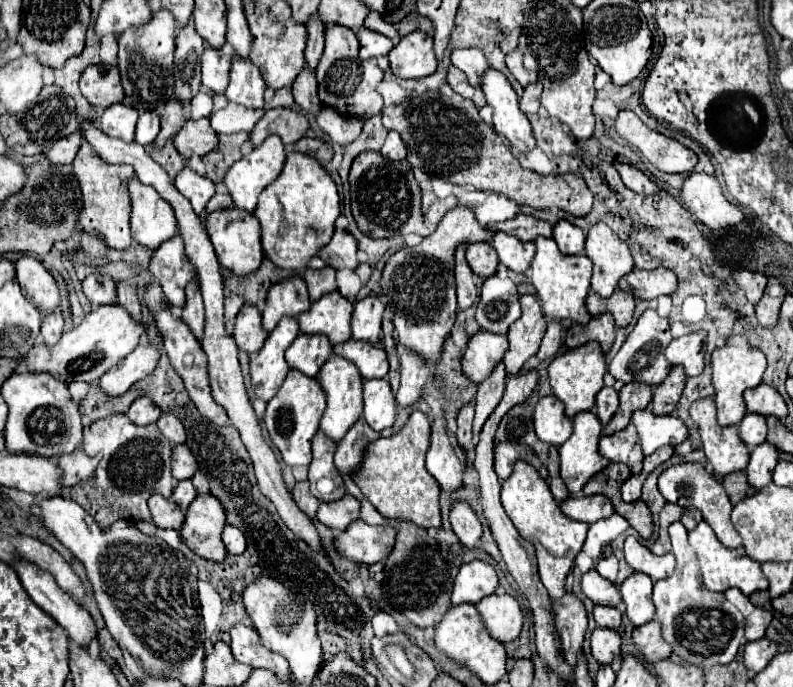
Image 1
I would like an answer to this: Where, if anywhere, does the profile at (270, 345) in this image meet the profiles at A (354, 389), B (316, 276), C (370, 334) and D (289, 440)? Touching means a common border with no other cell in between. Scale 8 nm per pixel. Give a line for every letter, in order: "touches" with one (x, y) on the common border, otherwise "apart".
A: apart
B: apart
C: apart
D: touches (279, 386)

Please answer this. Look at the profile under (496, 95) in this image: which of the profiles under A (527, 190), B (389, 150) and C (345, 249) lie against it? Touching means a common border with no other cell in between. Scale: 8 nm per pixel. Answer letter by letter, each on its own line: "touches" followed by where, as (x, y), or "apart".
A: touches (501, 135)
B: apart
C: apart

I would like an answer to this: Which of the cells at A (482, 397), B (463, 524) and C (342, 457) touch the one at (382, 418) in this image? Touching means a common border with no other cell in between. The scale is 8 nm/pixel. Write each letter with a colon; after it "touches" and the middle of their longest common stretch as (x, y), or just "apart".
A: apart
B: apart
C: touches (370, 425)

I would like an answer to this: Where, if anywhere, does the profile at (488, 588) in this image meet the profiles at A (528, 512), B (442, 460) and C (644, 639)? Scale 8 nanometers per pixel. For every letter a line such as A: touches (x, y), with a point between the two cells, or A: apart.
A: apart
B: apart
C: apart

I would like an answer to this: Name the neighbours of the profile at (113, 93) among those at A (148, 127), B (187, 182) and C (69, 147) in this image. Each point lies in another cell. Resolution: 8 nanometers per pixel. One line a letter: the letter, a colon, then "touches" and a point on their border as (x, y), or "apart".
A: apart
B: apart
C: apart

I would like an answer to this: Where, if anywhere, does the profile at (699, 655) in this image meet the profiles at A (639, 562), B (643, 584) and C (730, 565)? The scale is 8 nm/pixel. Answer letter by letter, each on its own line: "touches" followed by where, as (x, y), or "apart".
A: touches (673, 570)
B: touches (652, 601)
C: touches (699, 568)

